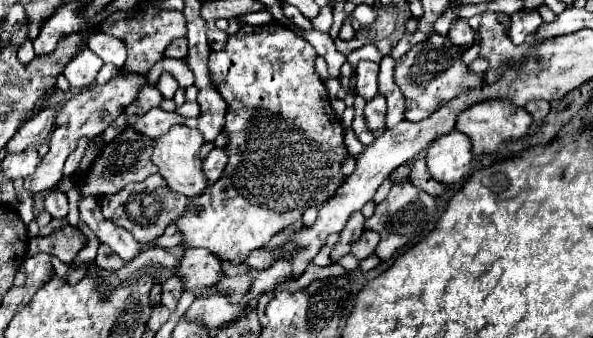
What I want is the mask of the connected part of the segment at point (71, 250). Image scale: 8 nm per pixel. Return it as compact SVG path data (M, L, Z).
M70 225L52 231L46 237L31 237L28 242L27 256L32 256L40 251L56 255L64 263L72 263L76 253L82 249L82 233Z

